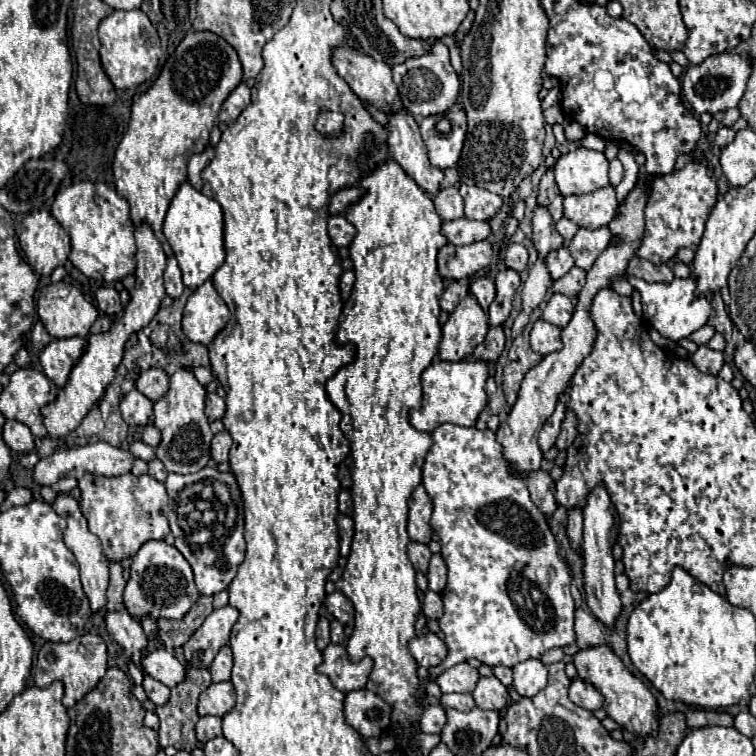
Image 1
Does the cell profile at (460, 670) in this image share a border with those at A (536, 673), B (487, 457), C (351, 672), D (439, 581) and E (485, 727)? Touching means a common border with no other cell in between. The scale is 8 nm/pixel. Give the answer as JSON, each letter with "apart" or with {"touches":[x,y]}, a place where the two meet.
{"A":"apart","B":{"touches":[449,668]},"C":"apart","D":"apart","E":"apart"}

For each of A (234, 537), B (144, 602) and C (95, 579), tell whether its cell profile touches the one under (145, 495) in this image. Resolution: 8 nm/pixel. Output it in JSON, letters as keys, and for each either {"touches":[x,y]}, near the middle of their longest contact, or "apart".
{"A":{"touches":[167,505]},"B":{"touches":[145,542]},"C":{"touches":[92,532]}}

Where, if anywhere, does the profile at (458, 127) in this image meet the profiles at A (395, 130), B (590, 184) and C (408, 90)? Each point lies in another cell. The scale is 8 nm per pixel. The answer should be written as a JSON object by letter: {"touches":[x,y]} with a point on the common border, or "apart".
{"A":{"touches":[427,148]},"B":"apart","C":{"touches":[436,113]}}

